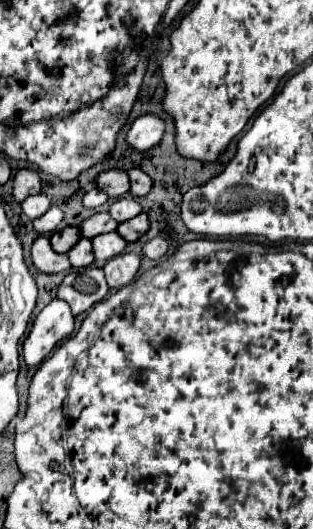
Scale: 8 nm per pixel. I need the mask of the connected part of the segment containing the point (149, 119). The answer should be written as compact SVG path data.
M142 115L138 117L128 135L126 135L126 141L132 149L138 149L138 151L148 151L152 149L154 145L160 143L162 135L164 135L164 129L166 129L166 121L160 117L160 115Z

